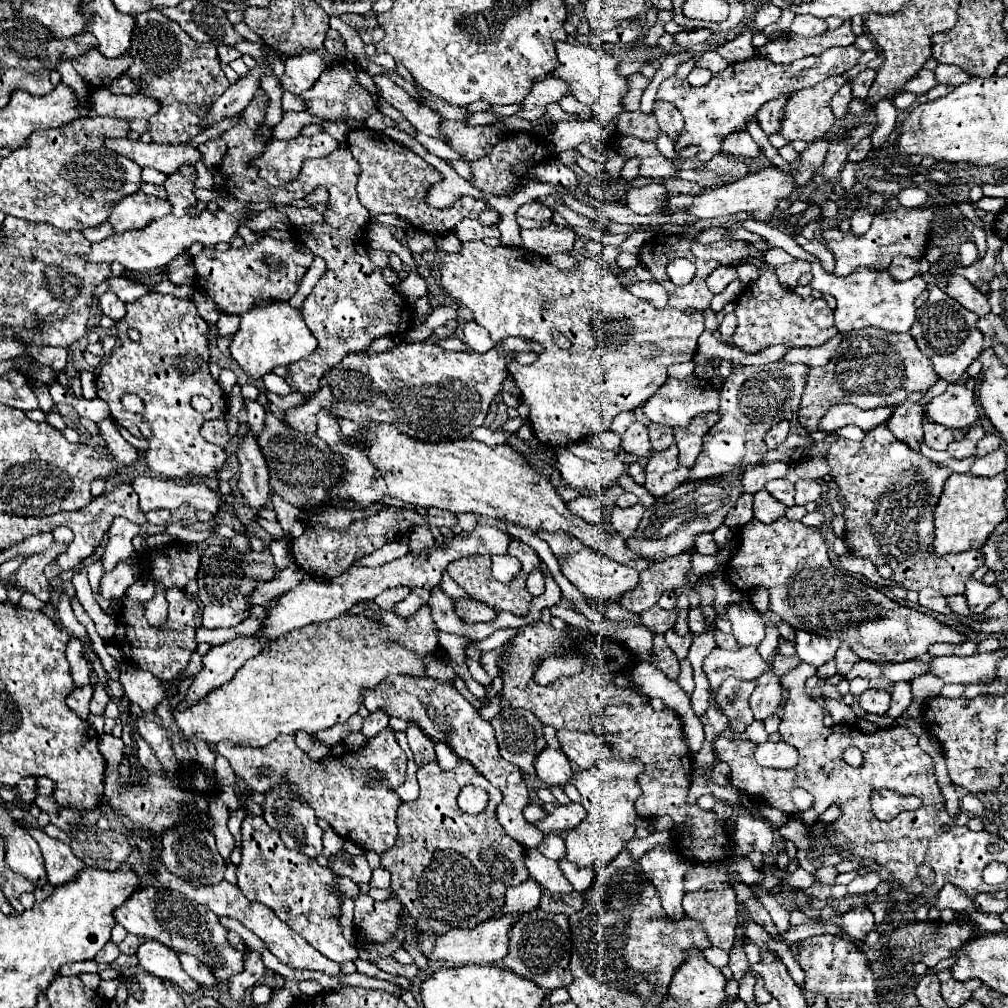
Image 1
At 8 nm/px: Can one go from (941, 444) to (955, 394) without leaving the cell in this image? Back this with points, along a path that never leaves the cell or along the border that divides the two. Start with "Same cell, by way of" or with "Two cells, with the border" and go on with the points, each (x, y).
Two cells, with the border (924, 413), (926, 413), (926, 415), (933, 422), (938, 422), (940, 425), (955, 430)

